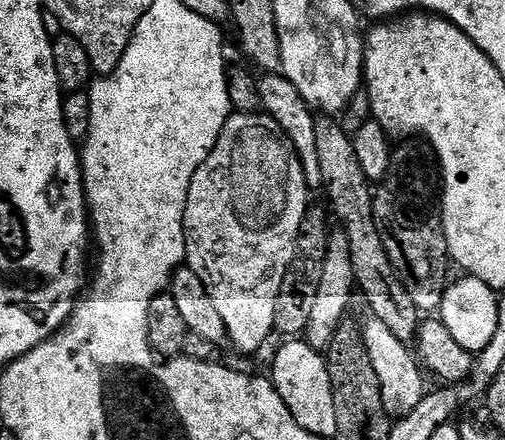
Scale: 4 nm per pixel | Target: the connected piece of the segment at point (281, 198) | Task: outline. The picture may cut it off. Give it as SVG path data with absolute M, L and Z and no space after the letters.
M262 111L228 116L209 158L193 174L183 215L189 266L213 298L213 306L225 322L227 340L239 352L255 352L273 336L281 282L295 259L301 222L309 207L307 194L309 187L293 142L277 121Z

